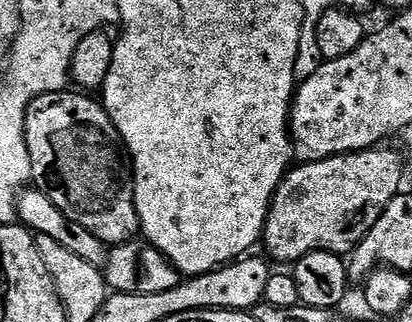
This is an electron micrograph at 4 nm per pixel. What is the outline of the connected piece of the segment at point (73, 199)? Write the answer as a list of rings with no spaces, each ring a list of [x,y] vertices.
[[[70,89],[49,92],[45,96],[37,96],[29,104],[25,116],[25,140],[31,161],[31,182],[34,189],[49,196],[73,224],[81,224],[81,228],[93,232],[93,236],[107,243],[108,247],[120,246],[140,233],[133,171],[119,147],[119,135],[115,133],[115,125],[111,123],[102,101],[95,99],[94,102],[91,99],[94,97],[83,92],[71,93]]]

